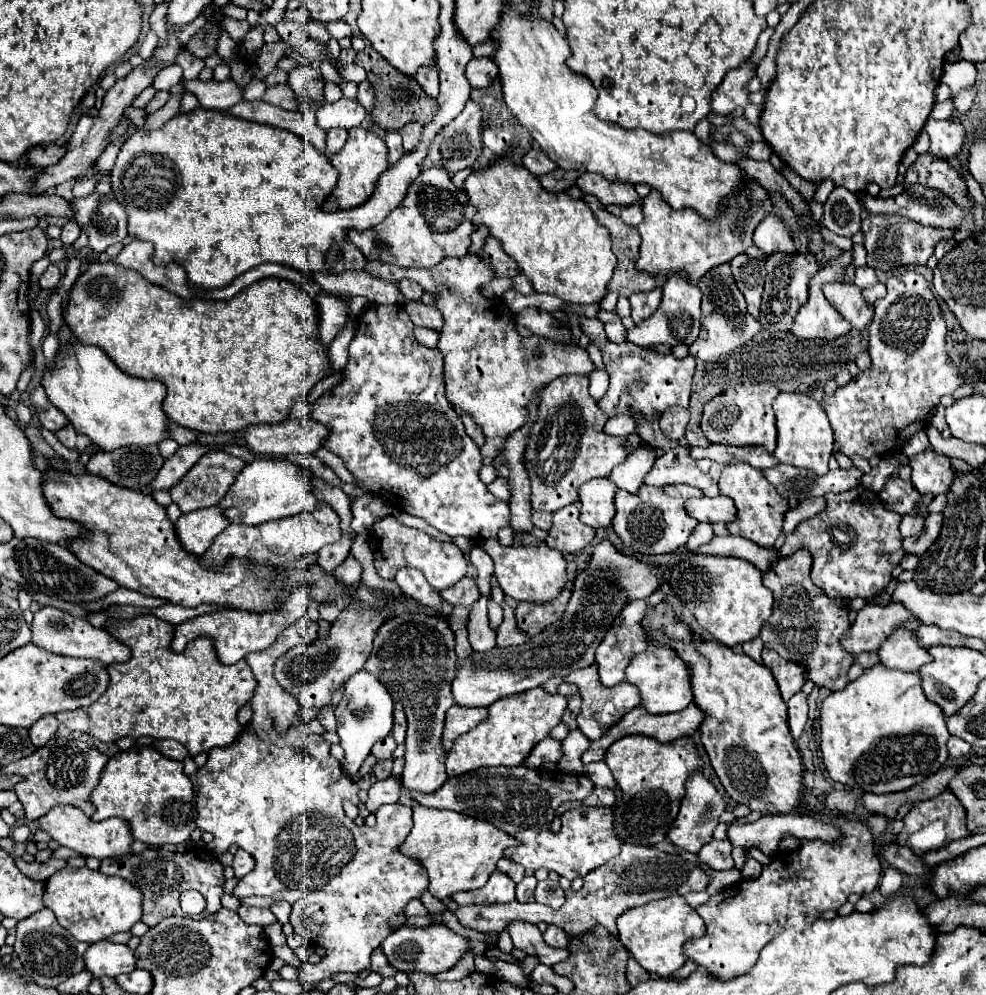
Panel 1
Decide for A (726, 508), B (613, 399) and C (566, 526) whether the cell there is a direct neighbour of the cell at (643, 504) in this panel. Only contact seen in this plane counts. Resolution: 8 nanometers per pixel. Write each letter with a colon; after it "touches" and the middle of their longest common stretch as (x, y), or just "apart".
A: touches (687, 510)
B: apart
C: apart

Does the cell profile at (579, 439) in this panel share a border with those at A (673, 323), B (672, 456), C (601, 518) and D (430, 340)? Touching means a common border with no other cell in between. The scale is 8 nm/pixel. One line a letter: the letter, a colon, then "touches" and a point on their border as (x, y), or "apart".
A: apart
B: apart
C: touches (587, 481)
D: apart

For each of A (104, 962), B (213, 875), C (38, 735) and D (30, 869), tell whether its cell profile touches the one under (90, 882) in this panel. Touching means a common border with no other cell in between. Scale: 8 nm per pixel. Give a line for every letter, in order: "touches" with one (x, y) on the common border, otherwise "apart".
A: touches (98, 942)
B: touches (129, 882)
C: apart
D: touches (57, 870)

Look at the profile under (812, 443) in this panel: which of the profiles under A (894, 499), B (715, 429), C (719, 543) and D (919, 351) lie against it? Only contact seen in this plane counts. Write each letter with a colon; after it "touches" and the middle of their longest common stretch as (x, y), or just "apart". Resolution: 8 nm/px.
A: apart
B: touches (775, 422)
C: apart
D: touches (829, 424)

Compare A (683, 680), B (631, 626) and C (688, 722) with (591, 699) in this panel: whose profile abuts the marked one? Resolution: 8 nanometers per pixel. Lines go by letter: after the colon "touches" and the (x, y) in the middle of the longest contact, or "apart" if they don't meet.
A: touches (637, 690)
B: touches (601, 681)
C: touches (615, 723)

